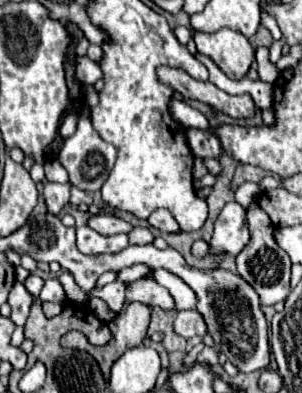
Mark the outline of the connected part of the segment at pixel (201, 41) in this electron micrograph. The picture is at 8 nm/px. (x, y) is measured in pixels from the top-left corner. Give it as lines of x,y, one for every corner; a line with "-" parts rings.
221,28
215,34
193,32
193,40
197,52
209,56
231,80
241,80
255,58
249,40
241,32
229,28

